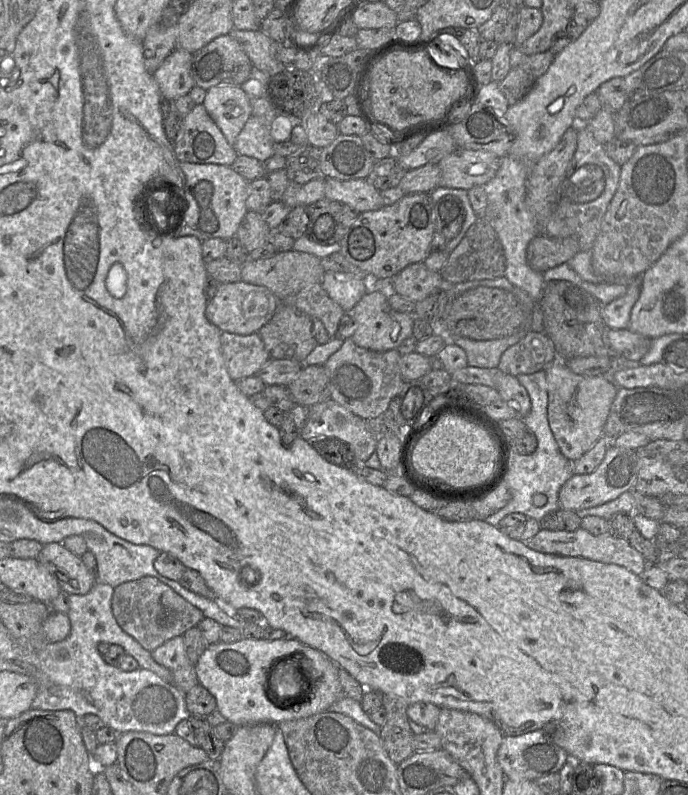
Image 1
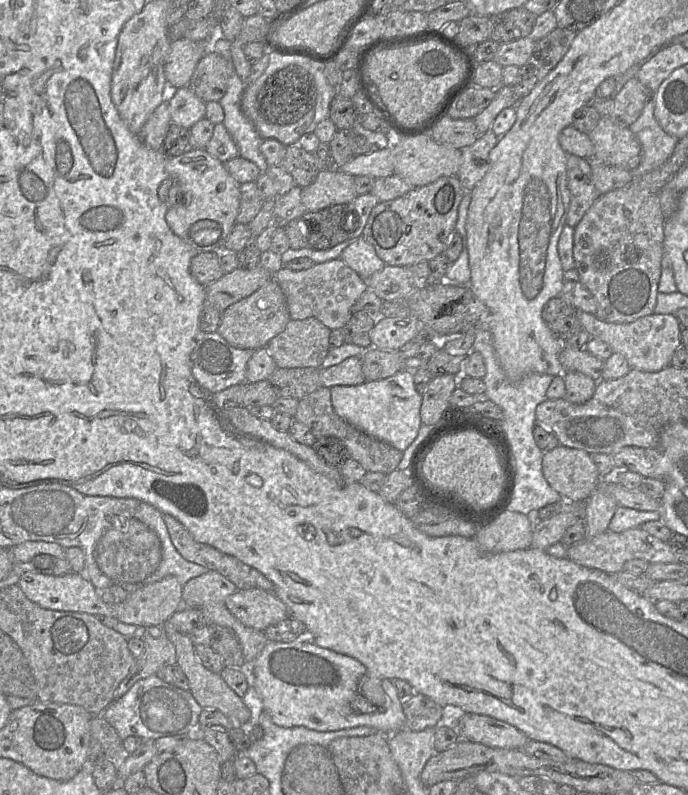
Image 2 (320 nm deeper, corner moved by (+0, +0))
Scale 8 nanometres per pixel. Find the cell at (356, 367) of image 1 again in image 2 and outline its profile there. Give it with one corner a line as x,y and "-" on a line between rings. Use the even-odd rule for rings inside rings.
349,357
337,365
320,368
319,380
321,386
328,388
364,383
366,379
362,371
361,357

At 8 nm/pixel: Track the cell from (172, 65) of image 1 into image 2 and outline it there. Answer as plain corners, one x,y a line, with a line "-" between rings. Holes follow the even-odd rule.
189,87
171,89
166,96
171,122
190,129
205,117
205,103

